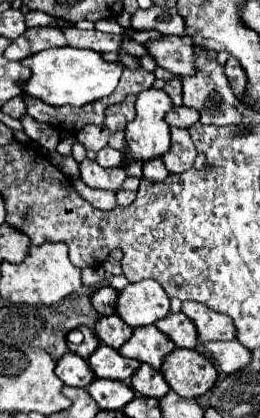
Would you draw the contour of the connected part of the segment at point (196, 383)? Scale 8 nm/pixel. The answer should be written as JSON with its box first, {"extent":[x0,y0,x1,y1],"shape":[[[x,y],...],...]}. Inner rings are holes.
{"extent":[161,349,217,397],"shape":[[[173,349],[161,365],[171,391],[181,397],[199,397],[217,381],[217,371],[209,359],[199,355],[195,349]]]}

